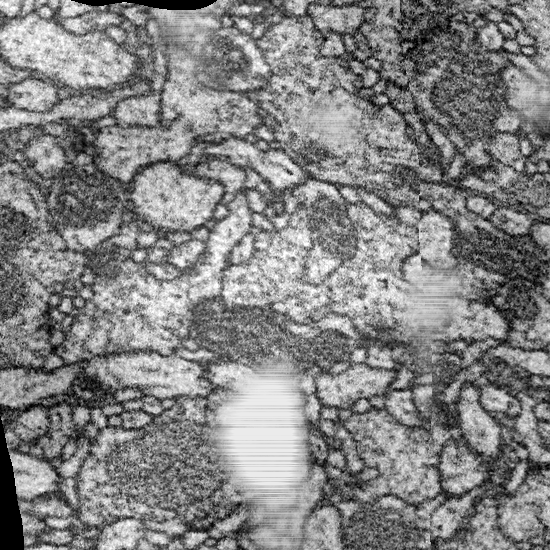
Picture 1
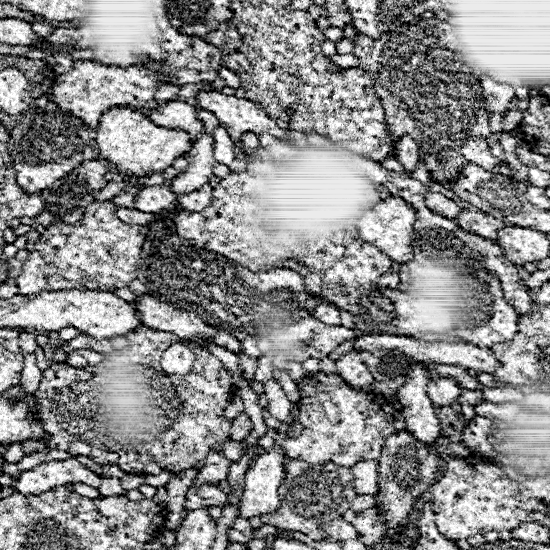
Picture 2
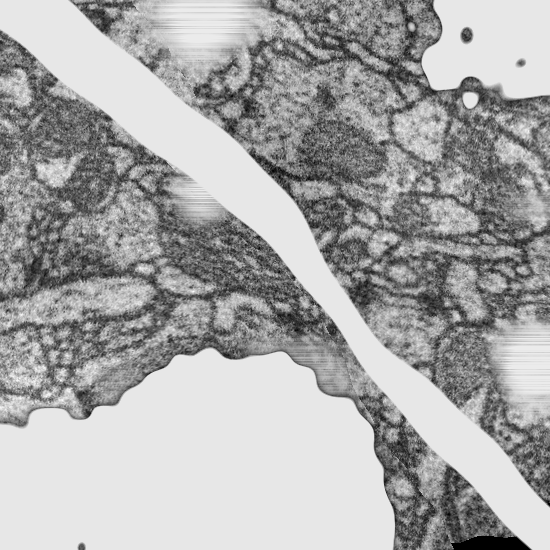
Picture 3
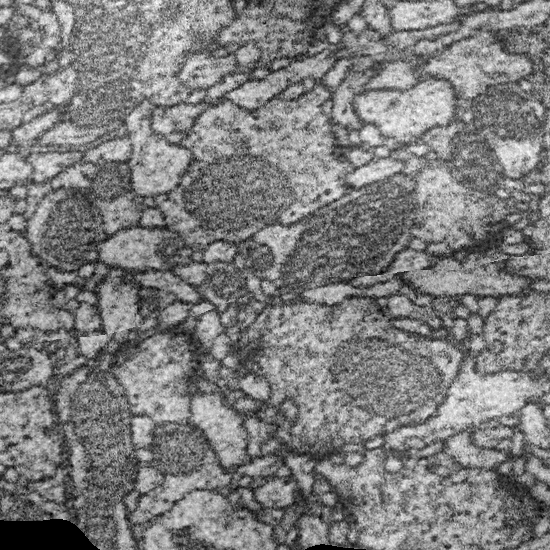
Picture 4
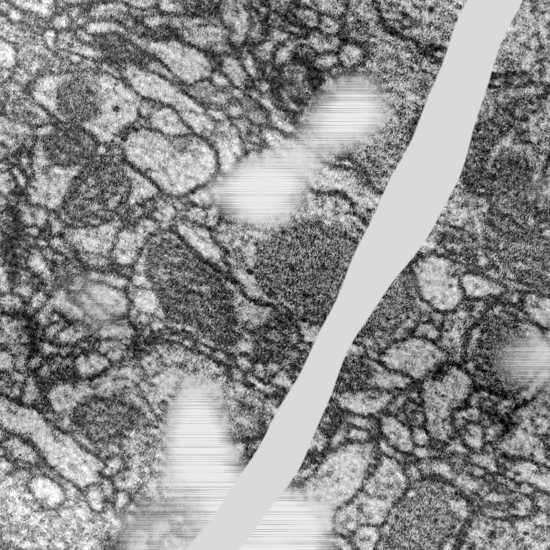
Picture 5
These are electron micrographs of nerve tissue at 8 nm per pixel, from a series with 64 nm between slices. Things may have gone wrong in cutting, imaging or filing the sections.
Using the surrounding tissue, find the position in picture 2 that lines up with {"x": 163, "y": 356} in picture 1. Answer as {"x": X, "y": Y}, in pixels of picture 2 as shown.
{"x": 115, "y": 298}

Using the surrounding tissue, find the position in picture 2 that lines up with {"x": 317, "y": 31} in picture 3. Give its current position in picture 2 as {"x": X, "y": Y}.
{"x": 290, "y": 121}

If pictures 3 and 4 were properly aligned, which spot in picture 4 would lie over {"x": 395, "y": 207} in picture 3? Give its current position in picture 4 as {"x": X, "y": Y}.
{"x": 186, "y": 245}

